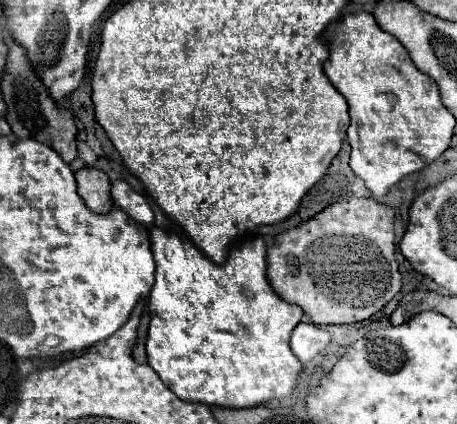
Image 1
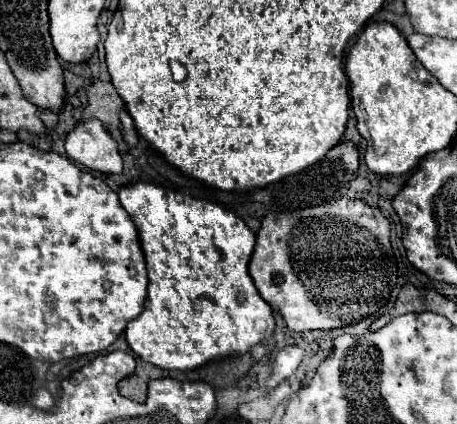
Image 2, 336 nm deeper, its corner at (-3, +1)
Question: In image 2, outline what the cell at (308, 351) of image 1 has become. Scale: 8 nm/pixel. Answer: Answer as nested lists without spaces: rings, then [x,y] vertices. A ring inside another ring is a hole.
[[[286,346],[278,352],[274,366],[272,366],[272,376],[268,380],[268,390],[276,388],[282,380],[286,380],[290,374],[296,372],[296,368],[300,366],[304,358],[304,350],[298,346]]]

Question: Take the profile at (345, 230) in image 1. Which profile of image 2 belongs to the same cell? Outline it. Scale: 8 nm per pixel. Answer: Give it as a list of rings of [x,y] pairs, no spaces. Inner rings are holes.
[[[340,198],[334,204],[320,204],[314,210],[268,214],[256,238],[256,248],[250,260],[250,276],[260,296],[282,314],[288,328],[294,332],[332,330],[352,326],[370,314],[382,310],[396,286],[396,260],[390,246],[390,224],[378,208],[362,200]]]

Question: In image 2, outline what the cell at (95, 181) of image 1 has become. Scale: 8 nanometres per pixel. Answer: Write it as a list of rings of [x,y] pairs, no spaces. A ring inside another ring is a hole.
[[[82,120],[66,138],[66,154],[84,168],[100,174],[122,172],[118,146],[100,120]]]

